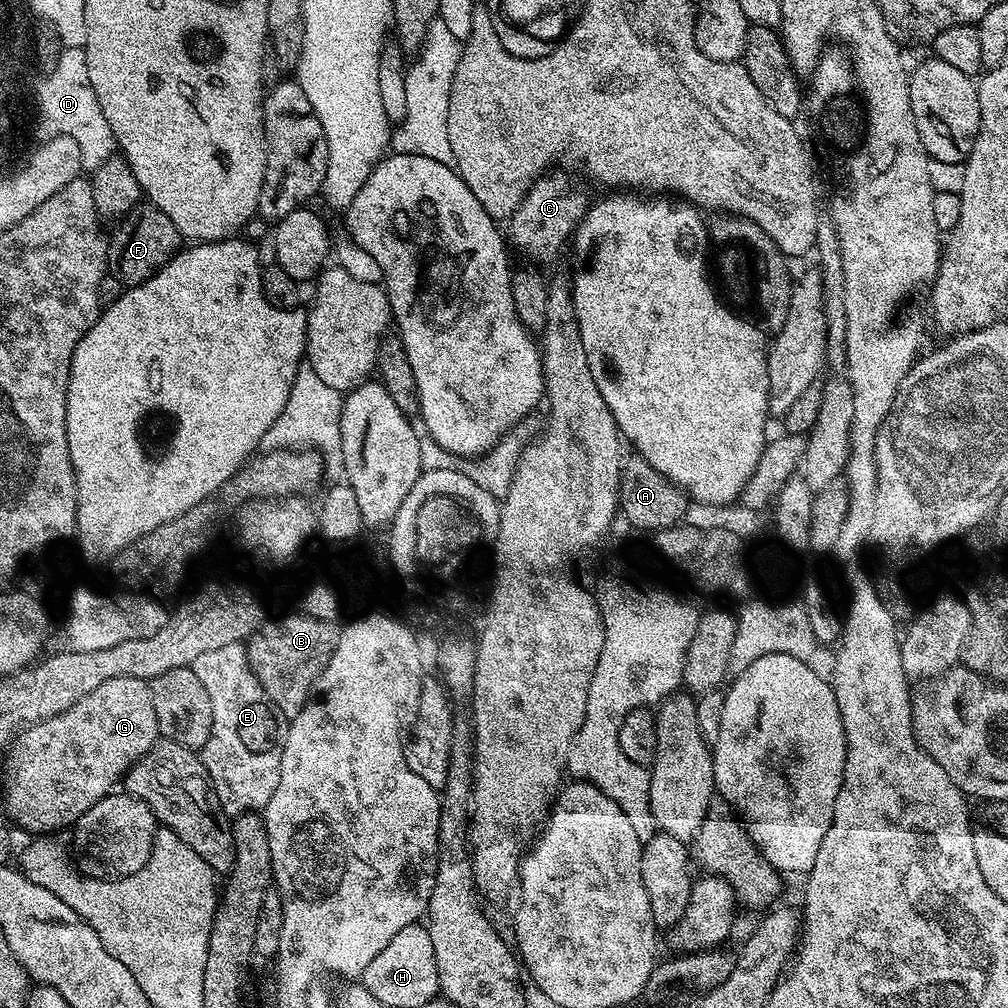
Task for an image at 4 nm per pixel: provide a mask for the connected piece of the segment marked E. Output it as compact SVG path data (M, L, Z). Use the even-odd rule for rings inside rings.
M243 643L222 646L219 650L201 654L194 658L191 668L194 674L198 674L198 679L210 697L210 710L214 710L210 738L202 750L202 759L216 799L232 818L243 816L245 812L259 813L270 802L270 798L274 798L274 790L278 787L286 731L285 717L276 711L257 682L248 661L247 647Z

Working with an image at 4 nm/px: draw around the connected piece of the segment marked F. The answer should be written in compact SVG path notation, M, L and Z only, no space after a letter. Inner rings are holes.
M147 202L137 203L135 208L124 213L116 233L111 233L108 242L109 273L124 283L124 286L141 284L149 280L154 273L172 259L182 248L182 237L178 226L162 214L162 210L152 207ZM121 223L121 224L120 224Z

